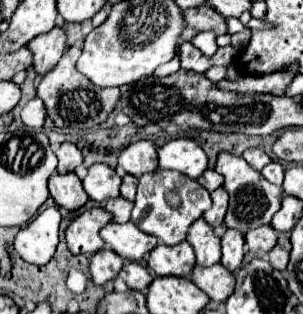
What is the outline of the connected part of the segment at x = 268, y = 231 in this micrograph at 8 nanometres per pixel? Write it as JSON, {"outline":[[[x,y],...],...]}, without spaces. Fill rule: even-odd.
{"outline":[[[271,225],[255,227],[245,233],[245,243],[251,253],[269,253],[277,245],[277,231]]]}

